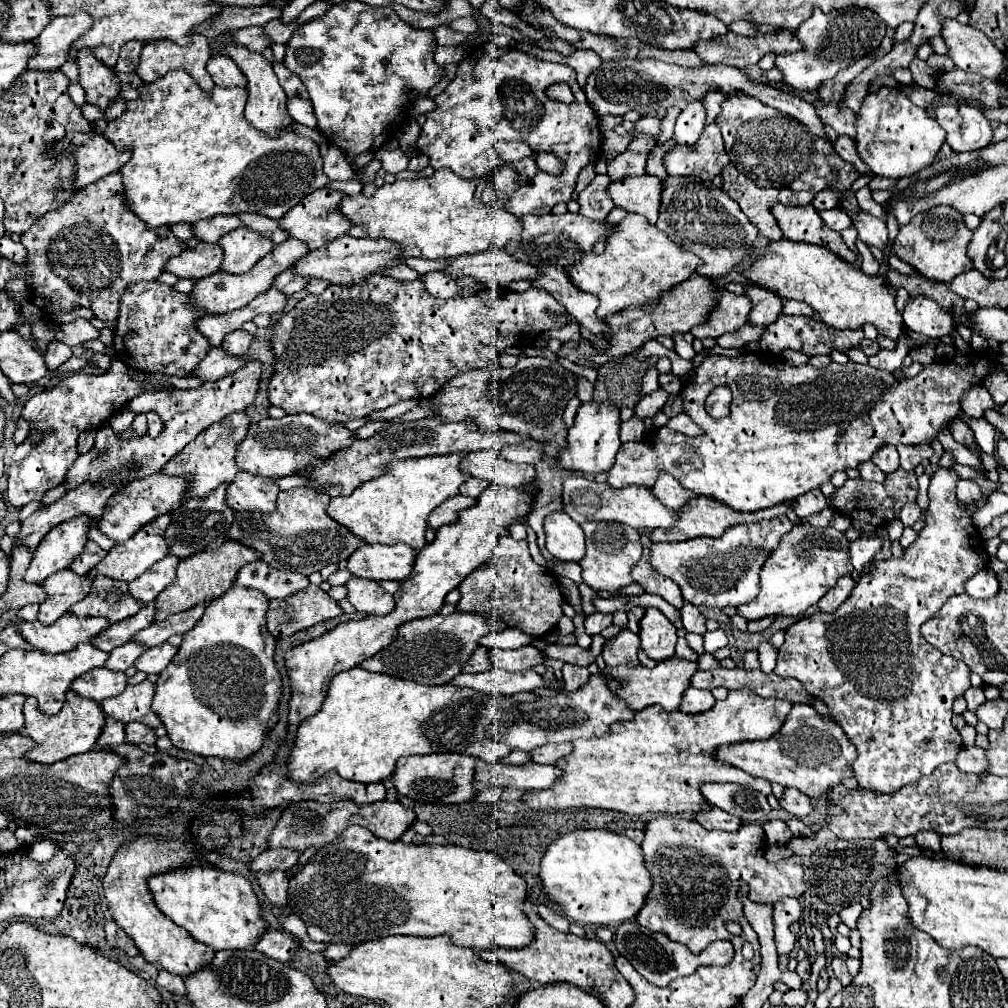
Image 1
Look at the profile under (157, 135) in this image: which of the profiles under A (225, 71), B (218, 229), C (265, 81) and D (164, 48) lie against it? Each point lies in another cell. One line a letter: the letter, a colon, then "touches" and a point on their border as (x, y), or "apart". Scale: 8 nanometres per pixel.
A: touches (230, 87)
B: touches (214, 216)
C: touches (255, 126)
D: touches (186, 73)

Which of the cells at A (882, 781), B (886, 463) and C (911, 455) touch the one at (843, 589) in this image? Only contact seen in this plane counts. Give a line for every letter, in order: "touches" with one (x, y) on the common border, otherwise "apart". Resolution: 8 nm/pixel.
A: touches (841, 603)
B: apart
C: apart

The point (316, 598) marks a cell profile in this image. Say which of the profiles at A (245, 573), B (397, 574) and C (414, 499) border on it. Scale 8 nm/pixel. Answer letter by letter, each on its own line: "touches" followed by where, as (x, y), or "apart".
A: touches (291, 595)
B: apart
C: apart

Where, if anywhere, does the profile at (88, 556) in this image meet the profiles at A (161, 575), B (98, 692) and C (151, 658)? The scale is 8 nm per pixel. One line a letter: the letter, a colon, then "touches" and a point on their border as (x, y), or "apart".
A: apart
B: apart
C: apart

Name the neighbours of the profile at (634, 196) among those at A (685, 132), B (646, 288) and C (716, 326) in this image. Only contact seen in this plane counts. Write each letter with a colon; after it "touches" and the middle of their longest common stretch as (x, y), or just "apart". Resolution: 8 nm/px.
A: apart
B: touches (643, 216)
C: apart

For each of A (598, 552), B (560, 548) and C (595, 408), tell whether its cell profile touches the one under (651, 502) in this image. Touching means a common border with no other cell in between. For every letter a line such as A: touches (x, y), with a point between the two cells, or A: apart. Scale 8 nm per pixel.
A: touches (611, 521)
B: touches (571, 517)
C: touches (583, 473)

